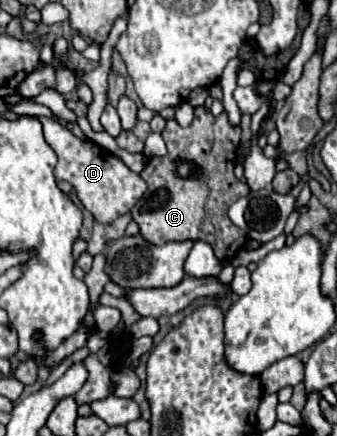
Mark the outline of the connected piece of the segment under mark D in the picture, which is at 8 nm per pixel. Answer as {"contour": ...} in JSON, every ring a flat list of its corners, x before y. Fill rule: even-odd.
{"contour":[[40,117,40,121,44,125,46,143,58,155,54,177,60,181,68,181,74,187,80,203,94,215,98,223,112,223,116,217,130,211,136,205,136,201,146,193,144,179,138,173,130,171,116,155,112,155,110,151,106,151,90,139,78,139,58,121,46,117]]}

